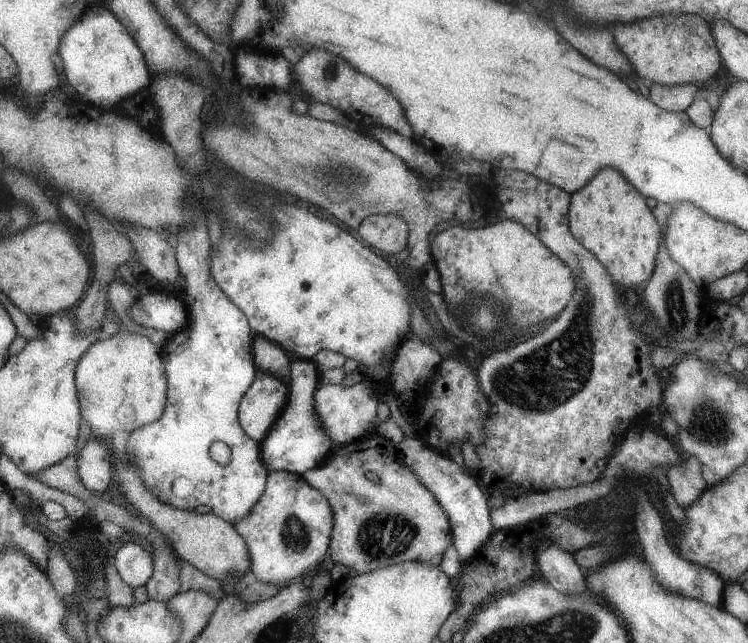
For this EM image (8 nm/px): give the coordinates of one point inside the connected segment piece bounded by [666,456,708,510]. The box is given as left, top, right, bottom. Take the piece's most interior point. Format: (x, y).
(685, 482)

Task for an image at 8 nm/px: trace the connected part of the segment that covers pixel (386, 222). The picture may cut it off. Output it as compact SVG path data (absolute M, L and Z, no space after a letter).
M370 215L360 222L357 234L371 249L394 255L407 246L408 226L395 215Z

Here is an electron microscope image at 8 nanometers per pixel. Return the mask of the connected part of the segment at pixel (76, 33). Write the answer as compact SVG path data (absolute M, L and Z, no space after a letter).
M101 4L87 8L85 14L72 23L64 34L59 55L69 86L81 96L83 102L109 110L117 106L117 102L128 100L148 87L150 83L148 70L143 64L144 54L131 38Z

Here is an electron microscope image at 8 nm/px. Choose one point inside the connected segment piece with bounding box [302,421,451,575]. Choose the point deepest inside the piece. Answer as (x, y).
(383, 515)

